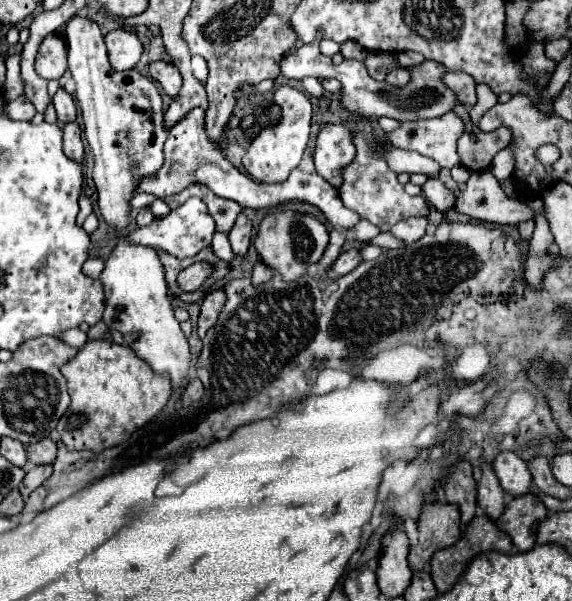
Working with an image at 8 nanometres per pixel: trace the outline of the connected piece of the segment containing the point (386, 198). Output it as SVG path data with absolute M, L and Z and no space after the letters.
M349 118L349 120L355 124L353 140L355 140L357 154L355 154L353 162L341 170L343 184L337 188L341 202L347 208L355 210L361 218L375 224L381 232L391 230L391 226L395 226L399 220L405 220L411 216L427 216L429 204L425 202L425 198L409 196L405 192L405 188L397 182L397 174L393 170L389 170L389 164L383 158L387 142L377 138L371 120L369 118Z

